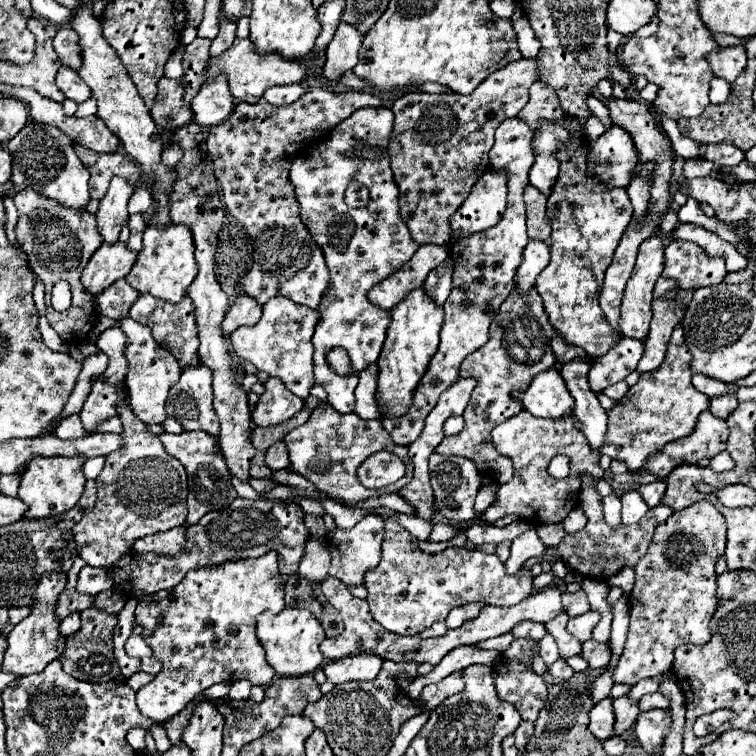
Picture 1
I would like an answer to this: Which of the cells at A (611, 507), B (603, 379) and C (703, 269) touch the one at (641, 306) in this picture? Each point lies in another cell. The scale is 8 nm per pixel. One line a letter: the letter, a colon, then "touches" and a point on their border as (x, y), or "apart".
A: apart
B: touches (632, 338)
C: touches (664, 260)

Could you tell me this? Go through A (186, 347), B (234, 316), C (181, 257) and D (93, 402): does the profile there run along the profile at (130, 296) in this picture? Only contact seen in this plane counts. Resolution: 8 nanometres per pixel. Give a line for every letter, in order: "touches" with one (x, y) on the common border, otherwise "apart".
A: touches (132, 305)
B: apart
C: touches (132, 286)
D: apart

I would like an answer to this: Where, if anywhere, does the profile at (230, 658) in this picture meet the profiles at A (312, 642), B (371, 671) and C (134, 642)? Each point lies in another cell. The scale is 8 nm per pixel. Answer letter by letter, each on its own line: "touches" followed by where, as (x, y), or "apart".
A: touches (260, 640)
B: apart
C: touches (144, 638)

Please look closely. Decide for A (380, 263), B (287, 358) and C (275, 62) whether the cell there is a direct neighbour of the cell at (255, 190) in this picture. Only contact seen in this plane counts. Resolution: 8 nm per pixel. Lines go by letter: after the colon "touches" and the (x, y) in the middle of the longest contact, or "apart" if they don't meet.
A: touches (297, 199)
B: touches (292, 301)
C: touches (249, 103)

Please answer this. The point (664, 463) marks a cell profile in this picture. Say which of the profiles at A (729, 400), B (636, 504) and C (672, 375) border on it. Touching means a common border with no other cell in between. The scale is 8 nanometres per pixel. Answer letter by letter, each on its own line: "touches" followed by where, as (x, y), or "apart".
A: touches (716, 415)
B: apart
C: touches (675, 439)

